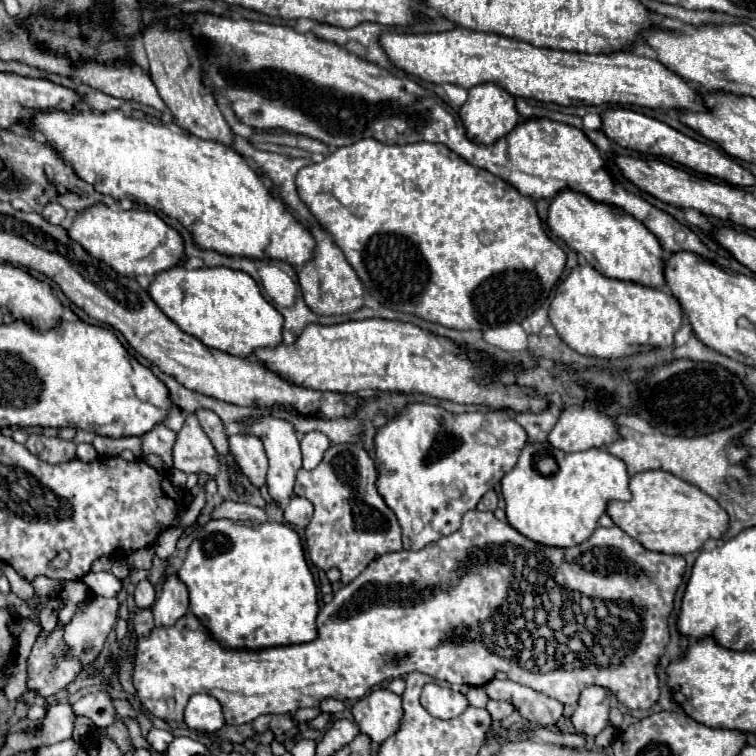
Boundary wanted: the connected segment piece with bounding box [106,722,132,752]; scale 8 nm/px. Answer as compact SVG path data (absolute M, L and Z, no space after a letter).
M114 722L112 726L108 726L108 728L106 728L106 734L112 736L112 740L116 740L116 744L120 744L120 750L122 750L122 752L126 752L126 750L132 748L128 730L126 730L126 726L124 726L122 722Z

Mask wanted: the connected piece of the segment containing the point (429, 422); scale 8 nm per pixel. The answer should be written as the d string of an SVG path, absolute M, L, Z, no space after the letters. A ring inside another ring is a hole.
M410 402L404 406L404 410L396 416L386 416L386 422L376 426L376 436L374 436L374 452L372 452L372 458L374 458L374 466L378 470L378 480L376 480L376 488L378 488L378 494L384 498L384 502L388 504L388 508L396 514L398 522L400 522L400 528L402 528L402 542L404 542L404 550L420 550L424 548L426 544L430 542L436 542L440 540L442 536L448 536L452 532L456 532L460 528L460 518L464 516L464 512L476 508L476 504L482 500L482 496L492 490L498 480L502 480L502 476L506 472L510 472L520 456L520 448L524 448L524 444L528 442L528 434L526 430L510 416L508 410L496 410L496 412L464 412L464 414L452 414L448 410L444 410L442 406L436 406L436 404L428 404L428 402ZM478 432L488 432L496 438L496 444L490 446L490 444L480 444L476 440L476 434Z

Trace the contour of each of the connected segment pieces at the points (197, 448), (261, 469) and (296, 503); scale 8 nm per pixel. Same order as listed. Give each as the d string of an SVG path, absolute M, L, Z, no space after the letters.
M188 414L184 420L184 426L180 428L176 436L176 444L172 450L172 462L174 468L190 474L190 472L206 472L210 476L218 474L218 454L204 436L204 430L200 428L200 422L194 414Z
M234 434L228 438L228 444L240 472L248 478L252 486L262 488L266 484L266 470L268 470L268 460L264 454L262 440L256 436Z
M292 496L288 502L288 506L284 508L284 518L288 524L292 526L308 526L310 518L312 518L312 512L314 512L314 506L310 500L306 498L300 498L300 496Z

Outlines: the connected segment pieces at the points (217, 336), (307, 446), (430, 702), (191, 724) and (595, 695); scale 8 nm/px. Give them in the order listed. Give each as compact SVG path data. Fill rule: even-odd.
M176 266L156 274L148 294L174 324L208 348L246 358L256 348L274 348L282 342L282 314L266 302L258 284L246 272L232 268L186 270Z
M308 432L300 440L302 444L302 468L312 470L320 464L324 452L330 448L330 440L322 432Z
M436 686L436 696L430 694L422 698L422 706L434 716L434 718L442 718L442 720L448 720L448 718L454 718L458 714L462 714L466 708L468 708L468 702L462 702L462 694L460 692L452 692L448 690L446 686Z
M194 694L184 708L184 722L190 730L212 734L224 726L222 706L214 696Z
M586 686L572 714L574 728L584 736L598 736L608 726L610 690L602 686Z

